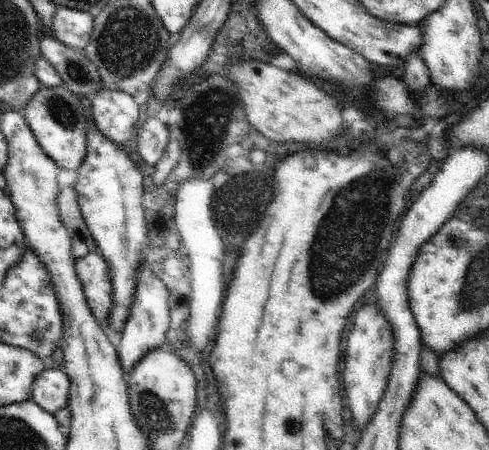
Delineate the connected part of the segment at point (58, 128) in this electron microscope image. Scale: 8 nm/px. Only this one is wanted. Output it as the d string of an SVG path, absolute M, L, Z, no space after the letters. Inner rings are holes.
M63 85L53 89L39 88L35 97L24 109L24 118L31 131L35 133L41 149L60 168L79 169L87 153L87 117L77 94L63 89Z

